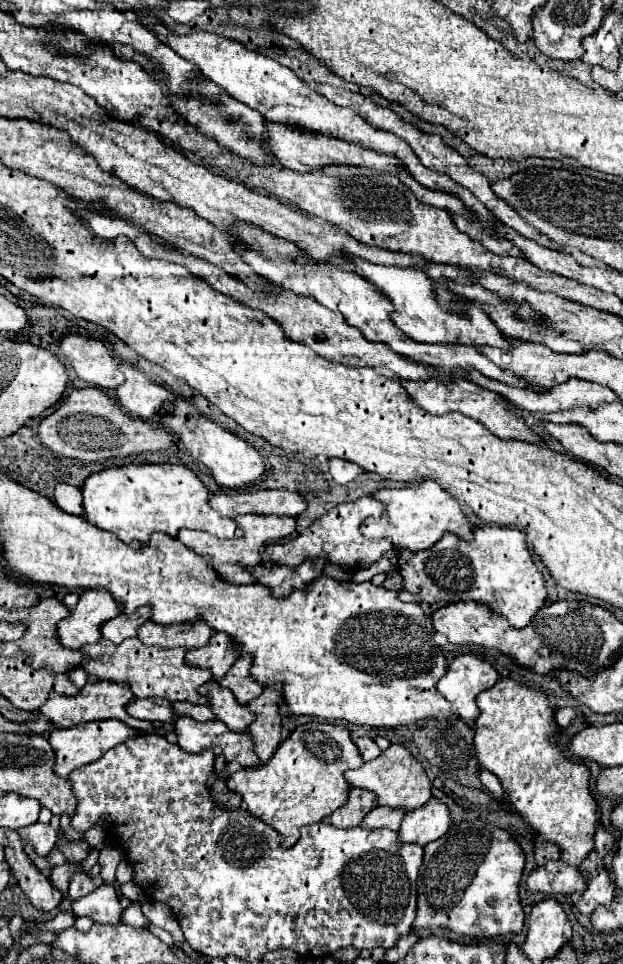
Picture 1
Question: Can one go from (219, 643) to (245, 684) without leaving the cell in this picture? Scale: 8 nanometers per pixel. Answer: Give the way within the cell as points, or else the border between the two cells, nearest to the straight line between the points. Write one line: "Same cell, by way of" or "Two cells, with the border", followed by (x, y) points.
Two cells, with the border (219, 681), (234, 665), (234, 662), (238, 660), (241, 653)

